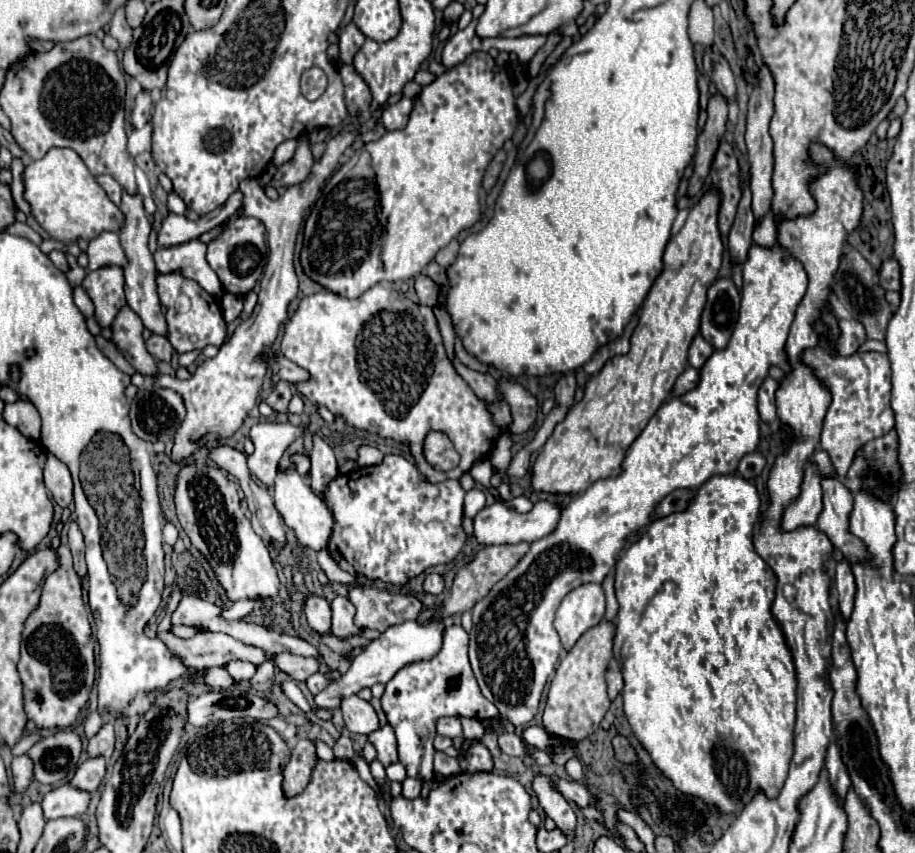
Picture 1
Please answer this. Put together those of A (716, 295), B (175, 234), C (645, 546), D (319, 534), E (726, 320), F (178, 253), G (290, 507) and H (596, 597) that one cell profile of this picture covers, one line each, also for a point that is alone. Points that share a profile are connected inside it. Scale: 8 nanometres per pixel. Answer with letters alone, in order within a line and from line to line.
A E
B
C
D G
F
H

